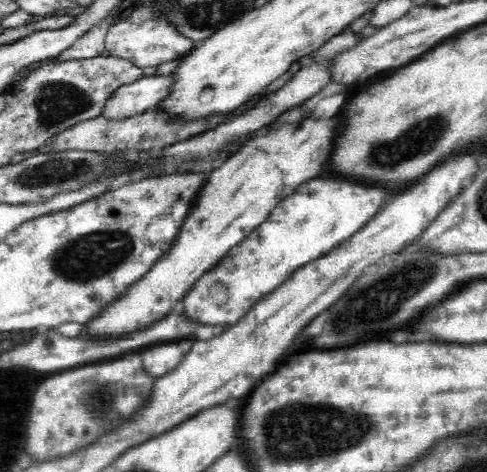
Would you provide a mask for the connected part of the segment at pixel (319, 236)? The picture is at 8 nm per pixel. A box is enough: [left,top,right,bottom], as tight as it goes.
[179,180,387,329]

